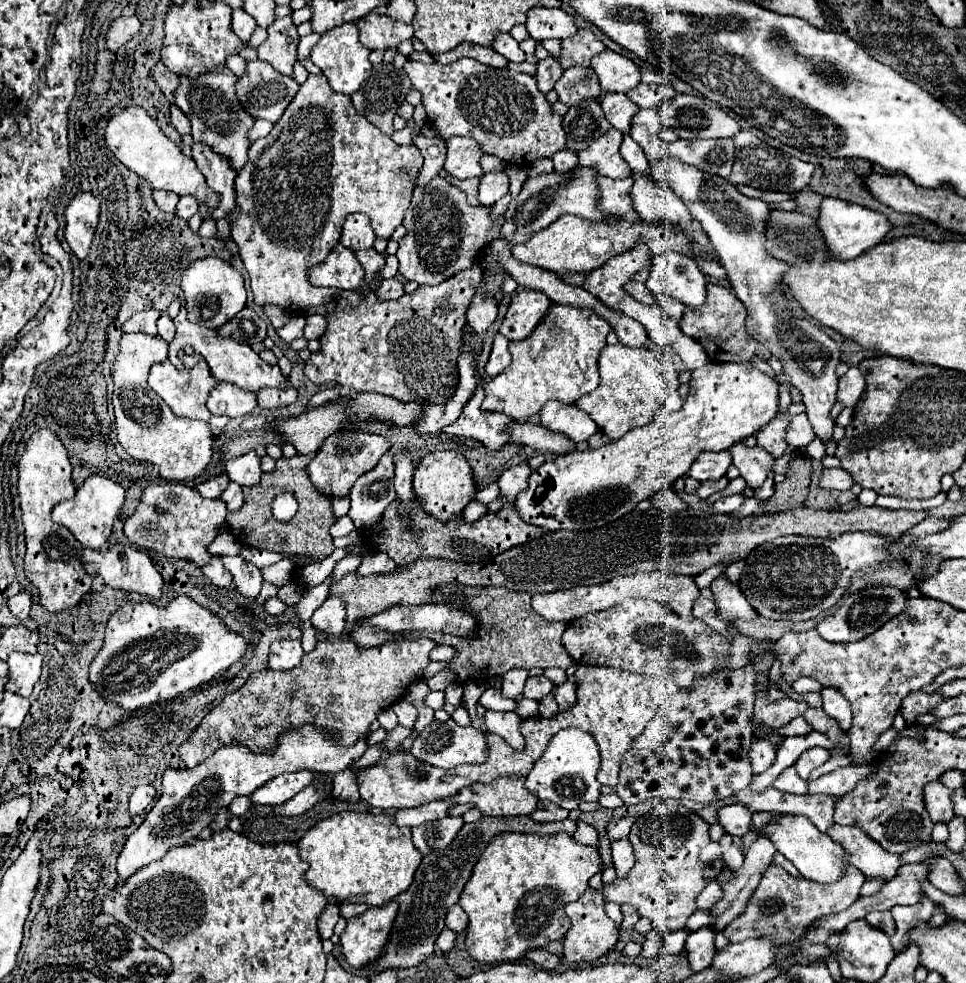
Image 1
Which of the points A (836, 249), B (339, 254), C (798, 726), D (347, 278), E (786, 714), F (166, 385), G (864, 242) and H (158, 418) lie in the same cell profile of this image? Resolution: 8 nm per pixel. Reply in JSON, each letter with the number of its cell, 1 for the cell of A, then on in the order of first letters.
{"A":1,"B":2,"C":3,"D":2,"E":4,"F":5,"G":1,"H":6}

